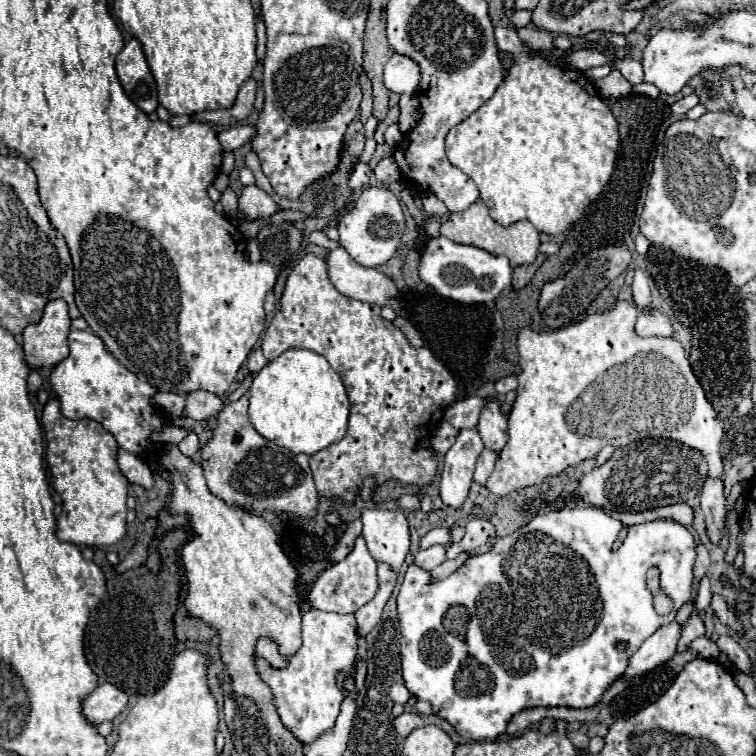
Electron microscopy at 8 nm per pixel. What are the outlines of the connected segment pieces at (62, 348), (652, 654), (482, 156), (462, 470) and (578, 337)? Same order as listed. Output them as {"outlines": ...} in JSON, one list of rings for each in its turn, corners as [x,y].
{"outlines":[[[[57,298],[45,306],[39,324],[31,324],[23,332],[25,362],[35,368],[57,366],[69,356],[67,336],[71,330],[71,318],[65,300]]],[[[677,622],[661,626],[631,656],[625,676],[627,678],[635,678],[635,676],[641,676],[641,674],[653,670],[659,664],[665,664],[677,652],[677,642],[679,642],[681,630],[683,630],[683,626],[677,624]]],[[[495,28],[495,42],[497,48],[503,52],[509,52],[515,56],[515,64],[509,68],[509,76],[505,78],[503,86],[497,88],[495,96],[491,100],[487,100],[473,116],[469,116],[467,120],[463,120],[459,126],[455,126],[449,134],[447,134],[447,158],[453,166],[457,166],[461,172],[465,172],[469,178],[475,180],[475,184],[479,186],[479,194],[481,200],[487,204],[489,214],[493,216],[493,220],[497,220],[499,224],[513,224],[517,220],[529,220],[539,232],[555,236],[559,232],[563,232],[565,228],[569,228],[571,224],[575,224],[581,214],[585,212],[585,208],[599,196],[601,188],[609,182],[613,166],[615,166],[615,156],[617,156],[617,148],[619,148],[619,132],[617,132],[617,120],[613,116],[613,112],[609,110],[609,106],[601,100],[601,96],[597,94],[593,82],[589,78],[585,78],[581,72],[577,70],[565,70],[559,68],[555,64],[549,64],[543,56],[531,54],[529,48],[519,40],[517,30],[515,28]]],[[[475,428],[461,430],[457,442],[449,448],[443,462],[441,500],[445,506],[459,508],[465,502],[469,486],[473,482],[475,460],[481,452],[483,452],[483,442],[479,432]]],[[[617,300],[613,310],[589,314],[553,332],[533,332],[529,328],[519,332],[519,388],[509,412],[509,440],[487,480],[489,492],[505,496],[519,488],[541,484],[545,478],[561,474],[567,466],[597,456],[607,444],[619,448],[641,438],[671,438],[697,448],[709,464],[711,478],[723,476],[719,446],[725,426],[713,416],[713,408],[709,408],[705,392],[693,376],[687,350],[673,338],[639,338],[633,330],[637,314],[635,304]]]]}

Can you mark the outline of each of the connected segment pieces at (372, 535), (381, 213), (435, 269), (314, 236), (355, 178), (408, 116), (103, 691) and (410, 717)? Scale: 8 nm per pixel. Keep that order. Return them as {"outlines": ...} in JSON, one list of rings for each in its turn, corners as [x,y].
{"outlines":[[[[365,510],[363,538],[375,562],[385,562],[399,572],[409,552],[409,524],[401,510]]],[[[365,188],[353,210],[347,212],[339,222],[339,244],[351,254],[355,262],[367,268],[375,268],[385,264],[397,250],[401,242],[401,234],[405,230],[405,216],[399,204],[399,198],[391,190],[383,188]]],[[[439,236],[439,238],[431,238],[425,250],[421,252],[419,276],[443,298],[461,304],[483,304],[495,300],[505,288],[511,286],[513,268],[507,256],[493,256],[487,250],[457,244],[445,236]]],[[[311,232],[307,238],[309,238],[309,242],[317,244],[317,246],[323,246],[323,248],[329,248],[329,250],[333,250],[333,248],[337,248],[337,246],[339,246],[337,242],[329,240],[323,232]]],[[[357,164],[355,172],[351,174],[347,184],[351,190],[357,190],[357,188],[365,188],[369,184],[369,180],[371,180],[371,168],[367,164]]],[[[403,94],[399,98],[397,106],[399,106],[399,122],[397,122],[397,126],[399,126],[399,130],[403,134],[407,134],[419,120],[419,100],[417,100],[415,94]]],[[[105,682],[105,684],[99,684],[83,700],[83,712],[85,712],[85,716],[89,716],[89,720],[101,724],[105,720],[113,720],[115,716],[119,716],[123,712],[123,708],[127,706],[127,700],[129,700],[129,696],[123,690]]],[[[403,712],[401,716],[395,718],[393,724],[395,724],[397,732],[405,738],[405,736],[409,736],[415,728],[423,726],[423,718],[421,718],[421,714],[417,714],[417,712]]]]}

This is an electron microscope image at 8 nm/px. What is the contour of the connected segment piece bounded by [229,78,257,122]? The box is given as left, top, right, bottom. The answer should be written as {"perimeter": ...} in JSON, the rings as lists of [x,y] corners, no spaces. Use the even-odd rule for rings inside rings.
{"perimeter":[[[249,78],[249,80],[241,86],[233,108],[229,110],[235,122],[243,122],[243,120],[251,114],[253,102],[255,102],[255,92],[257,92],[257,80],[255,80],[255,78]]]}

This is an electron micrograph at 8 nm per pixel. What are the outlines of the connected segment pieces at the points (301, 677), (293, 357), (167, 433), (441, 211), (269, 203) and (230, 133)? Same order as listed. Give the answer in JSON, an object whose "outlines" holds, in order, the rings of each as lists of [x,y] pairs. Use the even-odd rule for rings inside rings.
{"outlines":[[[[309,610],[303,616],[303,646],[289,658],[285,668],[273,668],[265,658],[257,660],[259,676],[273,688],[275,708],[283,724],[303,742],[311,744],[321,732],[333,726],[343,692],[335,682],[337,672],[349,668],[357,656],[355,614]]],[[[295,348],[283,352],[255,374],[249,388],[249,418],[263,438],[295,454],[303,452],[311,456],[345,436],[349,400],[339,374],[329,366],[325,356]]],[[[167,426],[167,428],[161,430],[161,432],[153,432],[153,440],[161,440],[161,442],[165,442],[165,444],[177,444],[177,442],[181,442],[189,432],[191,432],[191,430],[187,430],[187,428]]],[[[425,194],[423,196],[423,210],[427,214],[439,214],[439,216],[447,216],[449,214],[449,210],[445,208],[445,204],[435,194]]],[[[243,186],[243,192],[239,196],[239,212],[245,214],[245,220],[269,218],[277,210],[279,208],[267,192],[261,192],[257,186]]],[[[237,124],[237,126],[233,126],[233,128],[225,130],[225,132],[221,132],[221,134],[219,134],[219,140],[221,140],[223,150],[231,152],[231,150],[237,150],[237,148],[241,148],[243,144],[251,142],[251,140],[255,138],[255,134],[257,134],[255,126],[251,126],[251,124]]]]}

